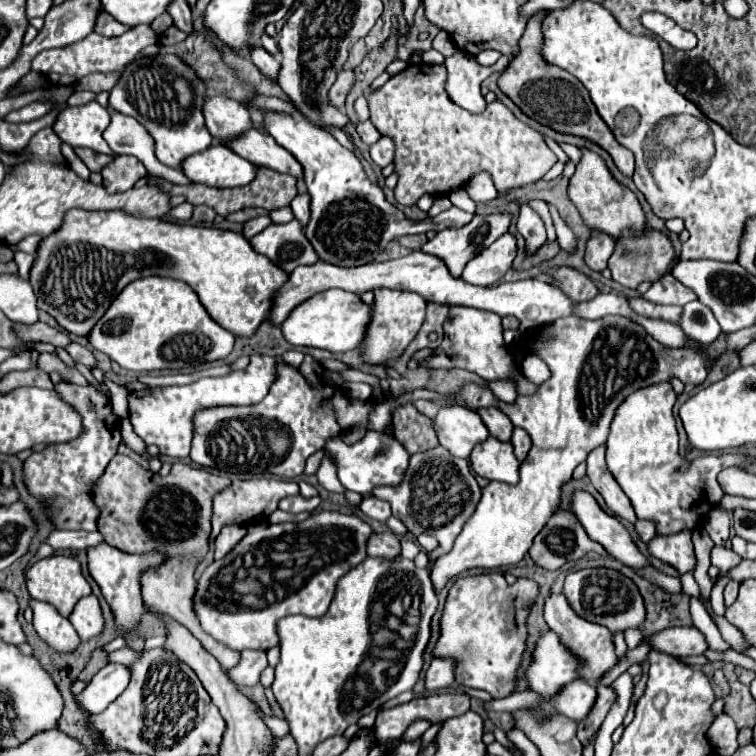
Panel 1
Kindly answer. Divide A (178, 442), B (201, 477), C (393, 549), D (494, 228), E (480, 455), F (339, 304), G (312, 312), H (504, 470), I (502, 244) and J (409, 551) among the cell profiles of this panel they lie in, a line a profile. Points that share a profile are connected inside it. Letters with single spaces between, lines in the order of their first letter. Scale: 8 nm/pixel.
A
B
C
D
E H
F G
I
J

